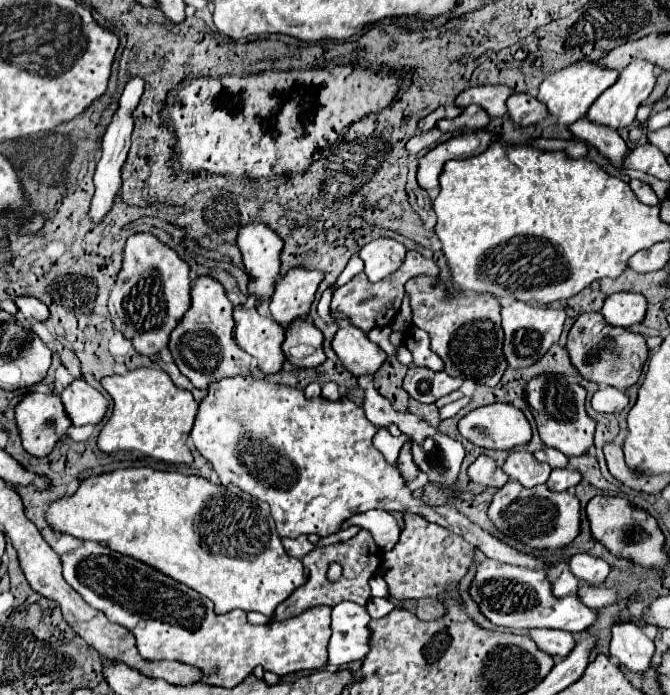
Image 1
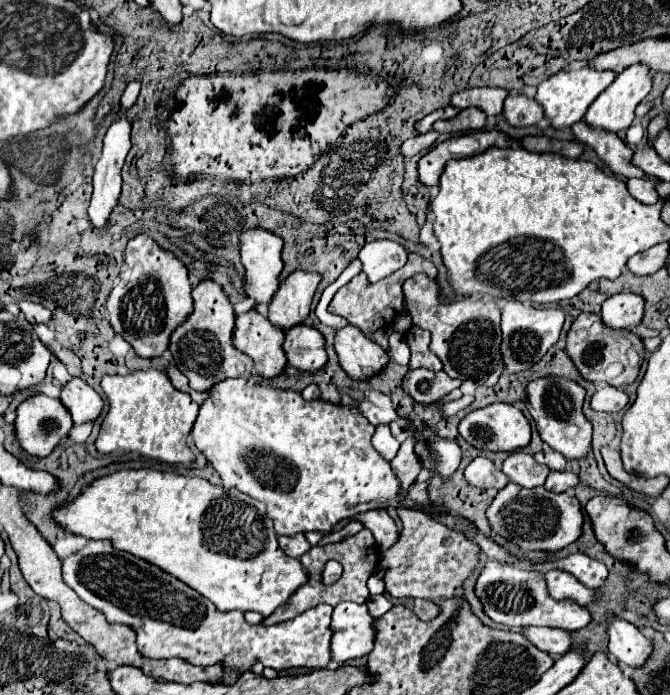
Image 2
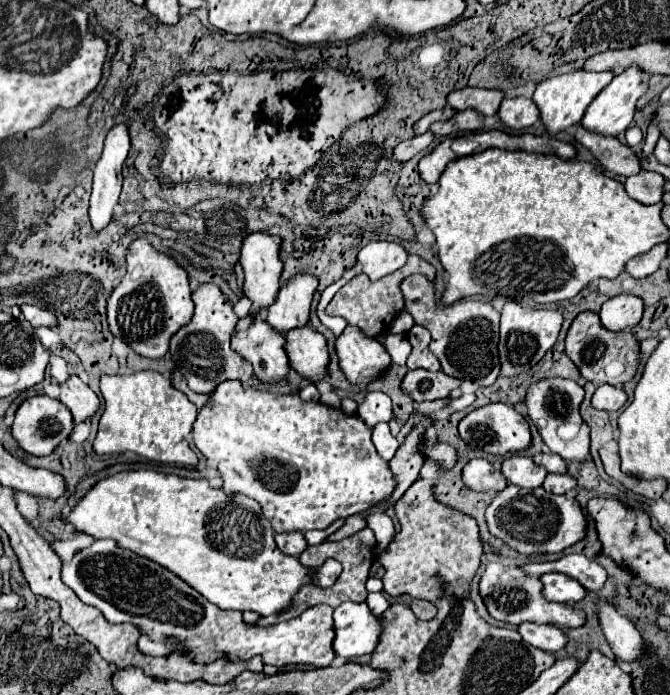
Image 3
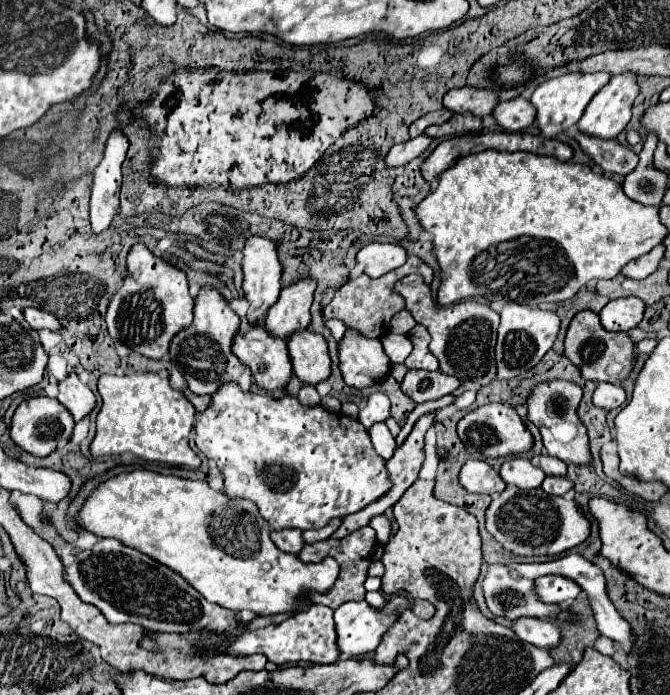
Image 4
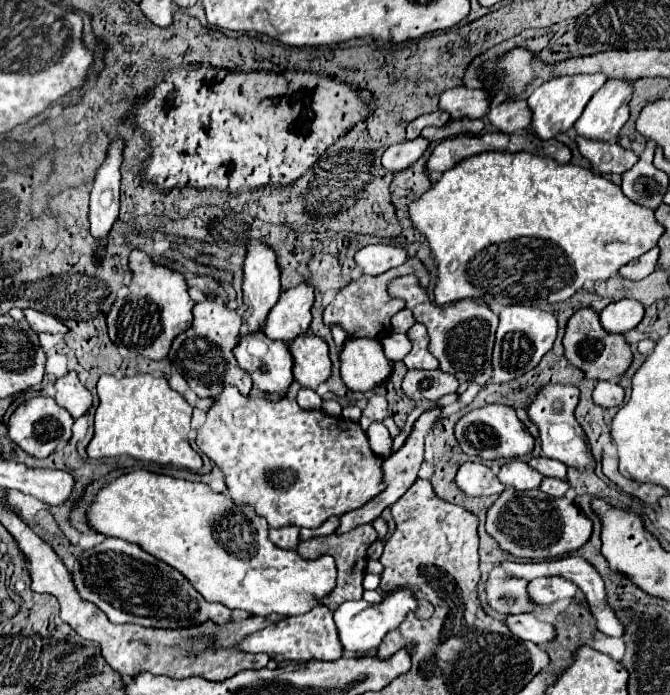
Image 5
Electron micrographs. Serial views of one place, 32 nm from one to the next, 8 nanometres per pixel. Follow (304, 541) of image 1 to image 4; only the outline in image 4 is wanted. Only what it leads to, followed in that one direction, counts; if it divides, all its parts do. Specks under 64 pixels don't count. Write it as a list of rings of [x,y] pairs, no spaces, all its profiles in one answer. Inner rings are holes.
[[[280,530],[272,532],[272,542],[282,550],[282,552],[292,552],[298,554],[300,548],[304,548],[304,538],[300,530]]]

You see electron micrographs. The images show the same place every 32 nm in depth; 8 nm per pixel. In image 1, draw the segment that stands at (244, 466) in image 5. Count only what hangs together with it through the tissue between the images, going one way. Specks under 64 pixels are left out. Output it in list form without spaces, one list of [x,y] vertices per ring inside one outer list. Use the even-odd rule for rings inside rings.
[[[248,374],[248,376],[216,380],[208,386],[206,398],[200,400],[190,438],[196,450],[214,466],[224,486],[234,484],[240,490],[250,492],[258,500],[270,504],[278,534],[282,538],[298,538],[298,536],[308,536],[308,534],[330,536],[334,532],[340,532],[342,522],[354,514],[374,510],[374,508],[382,508],[388,512],[400,510],[400,512],[410,512],[410,514],[428,518],[430,522],[444,526],[454,534],[464,536],[464,540],[468,540],[472,546],[484,552],[486,558],[494,558],[498,562],[516,564],[516,566],[524,566],[532,570],[550,568],[550,562],[546,562],[542,556],[520,552],[514,546],[498,540],[496,536],[492,536],[488,530],[468,520],[464,514],[460,514],[450,504],[428,506],[422,500],[414,498],[400,470],[388,464],[384,456],[374,448],[372,438],[376,430],[378,428],[364,416],[364,410],[352,400],[332,402],[322,396],[308,400],[304,396],[304,390],[266,382],[262,378],[254,378],[252,374]]]

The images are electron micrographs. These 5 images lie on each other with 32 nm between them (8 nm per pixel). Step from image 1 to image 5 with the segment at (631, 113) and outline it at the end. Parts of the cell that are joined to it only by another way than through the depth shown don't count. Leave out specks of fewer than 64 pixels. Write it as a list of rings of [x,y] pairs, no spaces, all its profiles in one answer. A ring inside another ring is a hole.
[[[610,78],[588,102],[586,112],[574,124],[576,132],[590,140],[616,142],[618,132],[630,118],[628,102],[634,94],[634,82]]]

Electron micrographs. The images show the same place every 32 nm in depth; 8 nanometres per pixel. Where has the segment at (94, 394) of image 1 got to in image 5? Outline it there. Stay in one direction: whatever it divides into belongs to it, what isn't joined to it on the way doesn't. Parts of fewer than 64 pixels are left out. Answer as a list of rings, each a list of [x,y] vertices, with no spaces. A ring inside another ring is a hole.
[[[68,372],[64,378],[56,380],[56,402],[66,408],[74,418],[80,418],[90,410],[92,394],[78,380],[76,372]]]

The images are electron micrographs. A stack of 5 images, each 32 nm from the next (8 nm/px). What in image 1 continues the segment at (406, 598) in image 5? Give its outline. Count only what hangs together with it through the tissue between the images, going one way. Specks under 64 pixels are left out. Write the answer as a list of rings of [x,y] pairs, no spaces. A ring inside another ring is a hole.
[[[340,602],[332,608],[332,638],[328,644],[328,664],[342,666],[362,660],[368,652],[370,616],[356,602]]]

